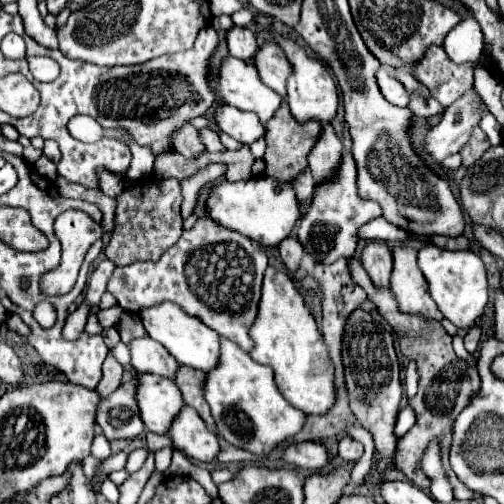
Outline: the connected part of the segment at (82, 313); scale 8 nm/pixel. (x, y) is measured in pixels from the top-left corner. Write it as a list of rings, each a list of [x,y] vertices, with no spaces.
[[[82,302],[82,304],[68,316],[68,322],[66,322],[66,326],[64,326],[64,336],[66,336],[66,338],[70,338],[70,340],[76,340],[76,338],[78,338],[78,334],[82,332],[82,328],[84,328],[84,324],[86,324],[86,318],[88,318],[90,308],[92,308],[90,304]]]

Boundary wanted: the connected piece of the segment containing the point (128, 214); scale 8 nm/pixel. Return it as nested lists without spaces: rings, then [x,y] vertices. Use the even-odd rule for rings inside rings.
[[[142,178],[130,190],[118,196],[116,208],[116,228],[112,230],[110,242],[106,246],[106,258],[116,266],[128,266],[138,260],[158,260],[170,246],[182,236],[182,216],[180,216],[182,192],[176,178]]]

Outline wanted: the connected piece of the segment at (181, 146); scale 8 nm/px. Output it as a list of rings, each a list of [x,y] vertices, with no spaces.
[[[184,126],[184,130],[180,130],[180,134],[176,134],[176,150],[184,156],[184,158],[196,158],[202,154],[202,142],[200,142],[200,132],[194,126]]]

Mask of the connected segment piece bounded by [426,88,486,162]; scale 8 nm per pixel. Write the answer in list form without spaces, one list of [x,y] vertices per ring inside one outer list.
[[[470,88],[456,102],[452,102],[440,124],[436,124],[426,136],[426,152],[442,162],[446,156],[460,152],[460,148],[470,140],[472,130],[482,120],[482,110],[486,104],[480,94]]]

